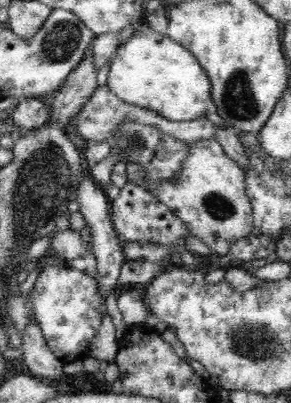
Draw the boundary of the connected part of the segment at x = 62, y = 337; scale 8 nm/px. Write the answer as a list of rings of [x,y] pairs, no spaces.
[[[55,257],[39,267],[39,279],[29,293],[29,305],[33,305],[35,319],[45,335],[45,341],[55,357],[63,363],[83,361],[89,353],[89,345],[103,323],[103,305],[97,289],[97,281],[85,271],[73,269],[67,261]]]

